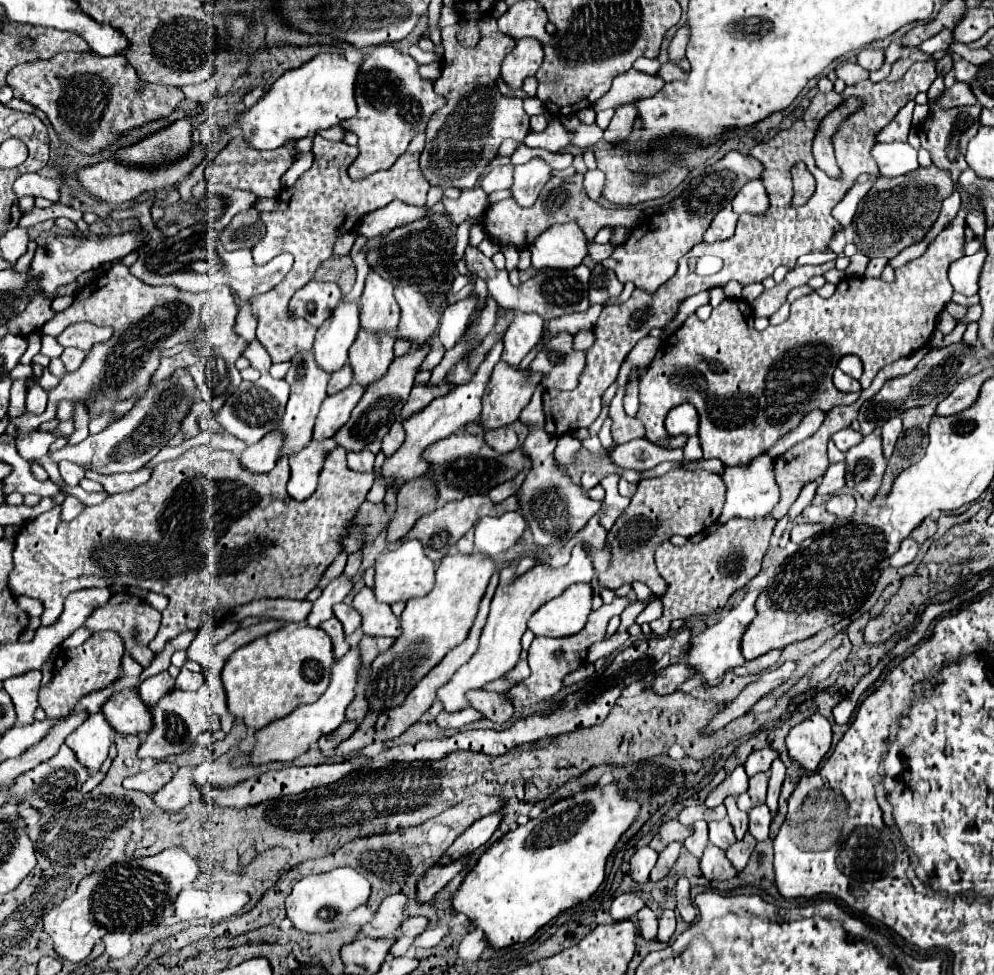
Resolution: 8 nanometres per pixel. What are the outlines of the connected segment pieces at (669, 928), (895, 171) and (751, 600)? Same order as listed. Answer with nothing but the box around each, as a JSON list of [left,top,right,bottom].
[[657,909,675,943],[871,143,919,177],[687,589,759,685]]

